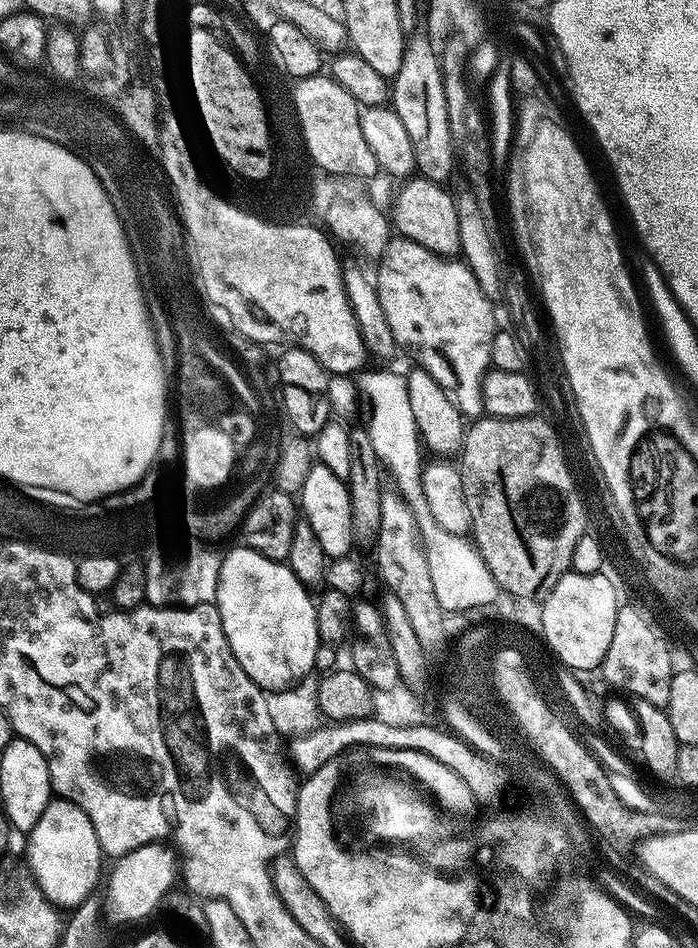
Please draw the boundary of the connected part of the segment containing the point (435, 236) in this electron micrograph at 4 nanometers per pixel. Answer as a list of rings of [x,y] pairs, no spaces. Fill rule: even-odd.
[[[412,178],[400,192],[396,200],[396,209],[390,212],[390,220],[399,235],[418,242],[418,246],[426,246],[439,256],[456,258],[461,255],[459,218],[457,201],[447,192],[443,183],[436,183],[425,178]]]

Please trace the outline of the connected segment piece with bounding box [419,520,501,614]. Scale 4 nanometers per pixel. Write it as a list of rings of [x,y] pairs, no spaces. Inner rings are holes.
[[[433,520],[422,522],[419,526],[422,547],[428,556],[430,579],[434,582],[434,594],[438,594],[438,602],[446,613],[464,614],[471,607],[493,601],[501,595],[494,574],[486,566],[471,539],[450,534]]]

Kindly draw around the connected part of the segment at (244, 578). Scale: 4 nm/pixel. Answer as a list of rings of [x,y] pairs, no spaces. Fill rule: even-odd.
[[[237,546],[223,553],[216,609],[234,650],[234,658],[265,693],[280,692],[299,684],[316,668],[315,655],[322,641],[316,621],[316,604],[287,563],[266,558],[258,550]]]

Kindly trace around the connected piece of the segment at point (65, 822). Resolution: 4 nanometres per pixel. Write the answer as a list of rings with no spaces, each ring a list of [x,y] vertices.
[[[54,798],[46,806],[42,818],[38,818],[38,826],[27,833],[28,840],[28,861],[27,867],[30,869],[33,878],[36,879],[36,885],[42,890],[42,894],[51,904],[55,904],[57,909],[76,908],[92,891],[96,888],[96,883],[101,883],[102,872],[100,876],[100,860],[102,853],[98,834],[94,834],[94,826],[90,818],[74,802]]]

